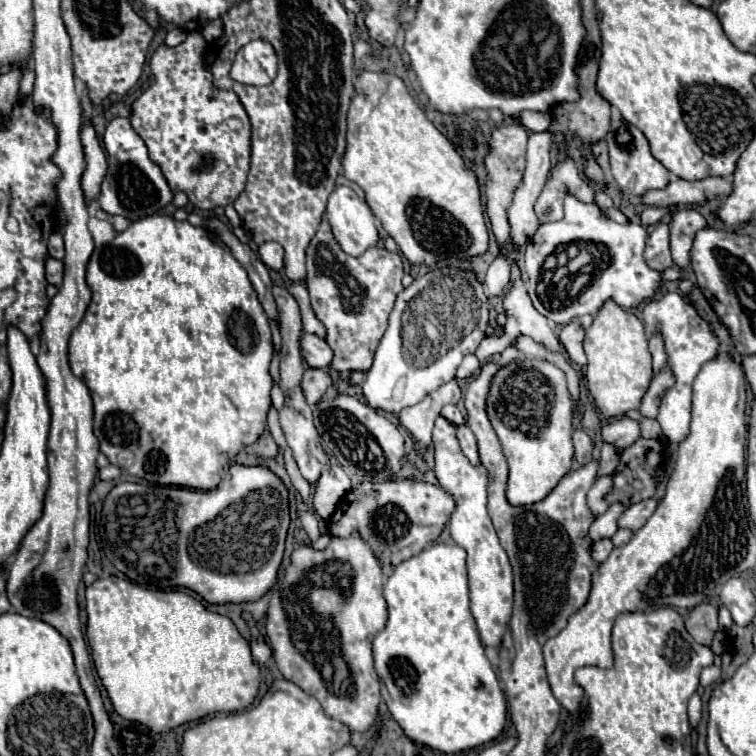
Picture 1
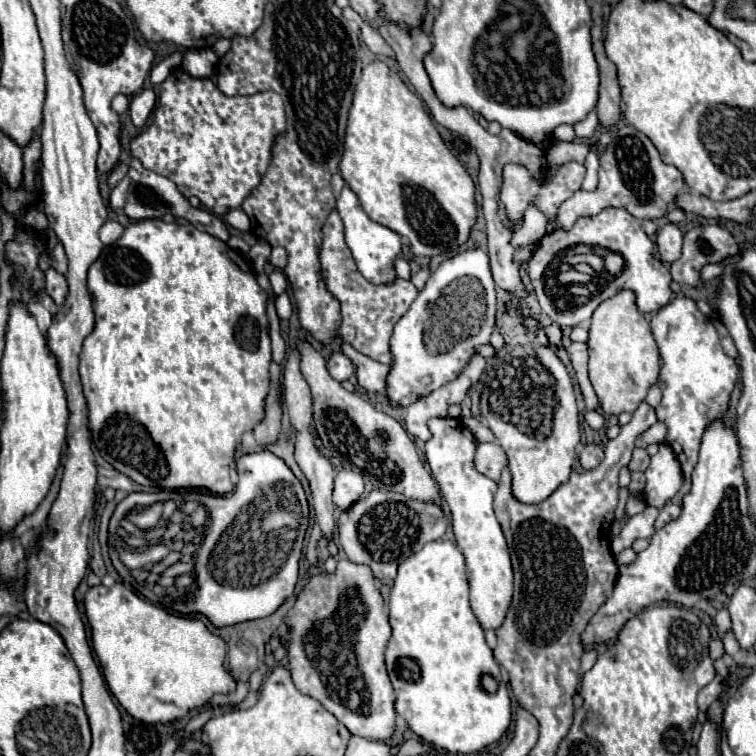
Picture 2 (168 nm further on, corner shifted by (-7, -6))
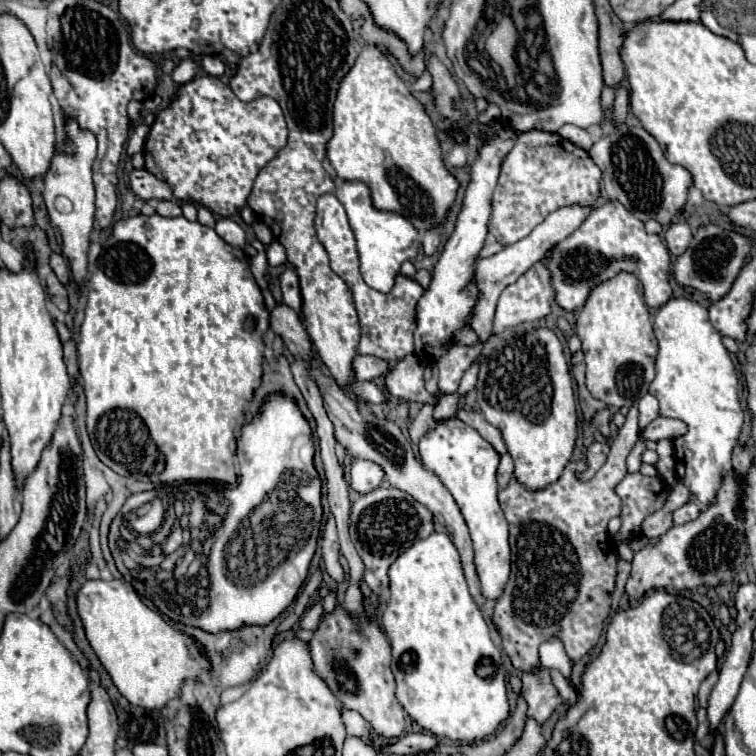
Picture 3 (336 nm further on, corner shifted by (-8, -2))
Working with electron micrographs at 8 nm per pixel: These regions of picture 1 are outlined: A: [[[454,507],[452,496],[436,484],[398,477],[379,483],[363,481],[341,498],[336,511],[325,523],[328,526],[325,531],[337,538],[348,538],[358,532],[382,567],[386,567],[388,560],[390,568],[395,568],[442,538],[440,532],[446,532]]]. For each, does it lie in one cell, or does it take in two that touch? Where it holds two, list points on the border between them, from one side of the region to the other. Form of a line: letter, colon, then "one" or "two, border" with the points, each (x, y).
A: one

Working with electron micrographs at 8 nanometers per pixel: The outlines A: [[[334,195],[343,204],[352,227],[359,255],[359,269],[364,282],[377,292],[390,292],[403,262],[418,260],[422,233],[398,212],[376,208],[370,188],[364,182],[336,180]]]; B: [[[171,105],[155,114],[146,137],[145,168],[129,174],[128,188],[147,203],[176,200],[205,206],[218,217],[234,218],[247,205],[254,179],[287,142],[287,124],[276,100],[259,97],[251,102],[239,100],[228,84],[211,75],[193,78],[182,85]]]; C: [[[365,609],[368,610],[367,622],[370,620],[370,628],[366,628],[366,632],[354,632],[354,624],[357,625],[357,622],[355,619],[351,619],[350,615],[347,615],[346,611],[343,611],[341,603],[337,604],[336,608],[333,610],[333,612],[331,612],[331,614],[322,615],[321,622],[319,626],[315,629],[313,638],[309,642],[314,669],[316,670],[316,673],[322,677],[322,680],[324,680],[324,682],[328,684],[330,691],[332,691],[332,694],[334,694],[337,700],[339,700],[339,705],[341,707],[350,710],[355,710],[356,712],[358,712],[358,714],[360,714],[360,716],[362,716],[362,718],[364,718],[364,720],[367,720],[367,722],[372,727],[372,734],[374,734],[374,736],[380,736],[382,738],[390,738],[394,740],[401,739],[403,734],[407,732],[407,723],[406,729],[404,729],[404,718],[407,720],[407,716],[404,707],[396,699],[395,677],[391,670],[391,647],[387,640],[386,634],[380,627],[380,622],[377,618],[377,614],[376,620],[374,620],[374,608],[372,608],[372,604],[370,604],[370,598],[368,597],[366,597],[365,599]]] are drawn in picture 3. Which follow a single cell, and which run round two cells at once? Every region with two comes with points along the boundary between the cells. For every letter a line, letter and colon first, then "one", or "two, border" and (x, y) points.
A: one
B: two, border (144, 168), (162, 179), (171, 189), (175, 199)
C: one

